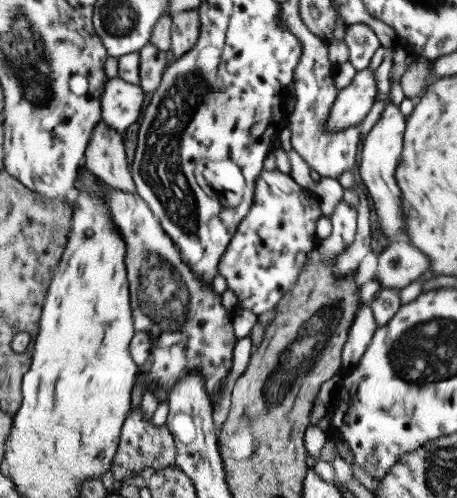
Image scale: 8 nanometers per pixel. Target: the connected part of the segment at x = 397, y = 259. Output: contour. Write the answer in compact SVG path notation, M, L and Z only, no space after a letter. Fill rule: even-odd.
M395 242L394 244L387 245L377 255L377 262L375 262L375 270L371 274L371 280L379 282L380 288L400 290L410 282L413 282L413 280L419 278L419 275L423 274L426 270L429 270L429 262L423 252L419 252L410 243Z

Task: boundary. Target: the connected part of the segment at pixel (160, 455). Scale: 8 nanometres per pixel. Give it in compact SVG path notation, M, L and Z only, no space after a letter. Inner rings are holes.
M139 404L127 413L128 415L121 426L117 450L110 466L113 480L125 479L131 472L139 473L145 468L155 471L175 465L175 443L171 433L167 430L167 425L163 423L160 426L154 426L151 419L141 415Z

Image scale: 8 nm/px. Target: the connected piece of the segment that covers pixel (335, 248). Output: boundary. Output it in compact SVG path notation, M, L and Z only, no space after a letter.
M343 200L337 202L329 216L331 224L330 235L321 241L317 247L321 260L331 260L342 250L353 243L356 234L356 208L351 208Z

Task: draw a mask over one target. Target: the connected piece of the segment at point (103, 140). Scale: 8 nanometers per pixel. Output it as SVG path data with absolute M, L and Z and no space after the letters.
M99 122L91 130L83 160L86 170L108 187L127 192L135 191L127 170L122 136L115 129L111 130L103 122Z

